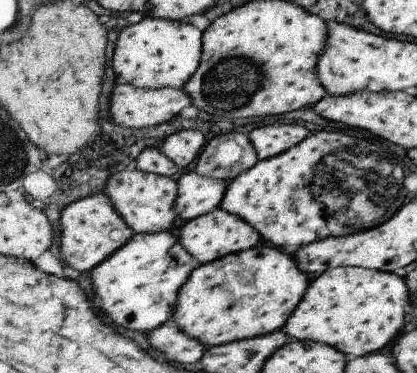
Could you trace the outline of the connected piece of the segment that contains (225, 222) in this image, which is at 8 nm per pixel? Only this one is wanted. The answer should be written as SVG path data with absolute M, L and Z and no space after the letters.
M221 207L198 216L190 222L180 224L176 233L180 243L184 245L200 265L213 262L233 253L252 249L263 242L260 233L254 226L246 223L246 220L243 220L240 216L224 211Z

